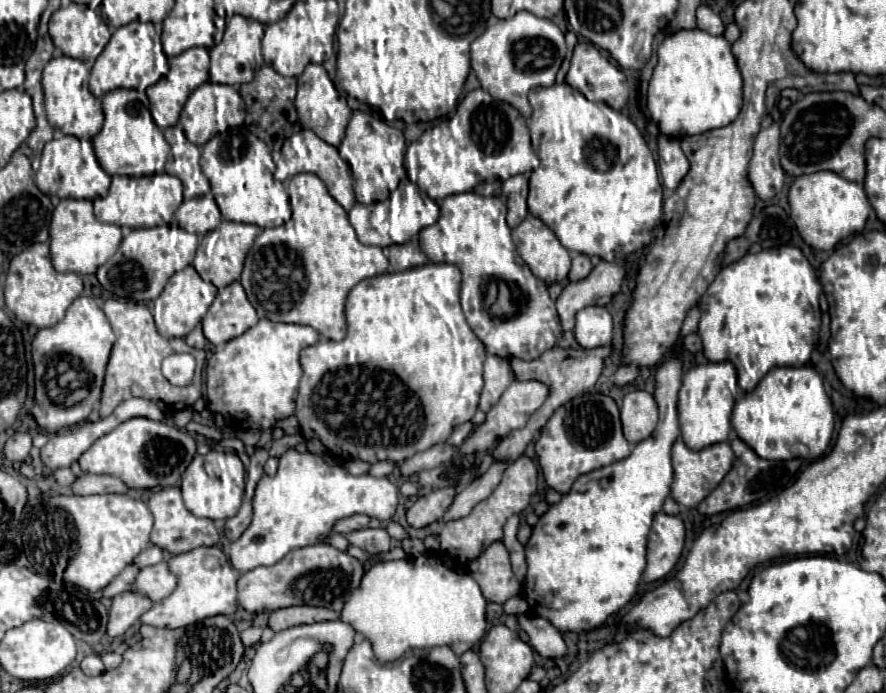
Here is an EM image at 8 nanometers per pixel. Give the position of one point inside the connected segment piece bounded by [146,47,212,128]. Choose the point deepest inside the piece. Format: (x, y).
(192, 68)

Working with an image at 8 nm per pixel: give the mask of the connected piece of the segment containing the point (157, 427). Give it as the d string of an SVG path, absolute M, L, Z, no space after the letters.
M130 418L110 434L98 438L92 448L80 456L78 464L82 472L116 476L128 488L170 488L180 484L180 476L192 462L194 454L196 442L186 430L148 418Z

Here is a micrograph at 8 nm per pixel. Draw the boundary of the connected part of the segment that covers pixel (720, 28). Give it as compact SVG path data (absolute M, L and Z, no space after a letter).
M700 6L696 10L696 18L698 18L698 28L706 30L714 36L720 36L724 32L724 24L720 20L720 16L716 16L708 6Z

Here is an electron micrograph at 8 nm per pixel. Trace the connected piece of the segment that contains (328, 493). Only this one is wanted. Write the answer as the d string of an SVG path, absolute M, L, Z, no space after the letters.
M288 450L286 454L280 456L278 472L274 476L262 476L260 484L256 486L254 518L246 528L246 532L236 542L232 542L230 562L240 572L248 572L258 566L272 566L294 548L318 544L320 538L326 536L334 526L334 522L340 518L346 518L352 514L366 514L378 520L390 520L396 514L396 508L398 508L398 488L388 478L376 478L372 474L352 476L342 466L326 464L322 456Z

